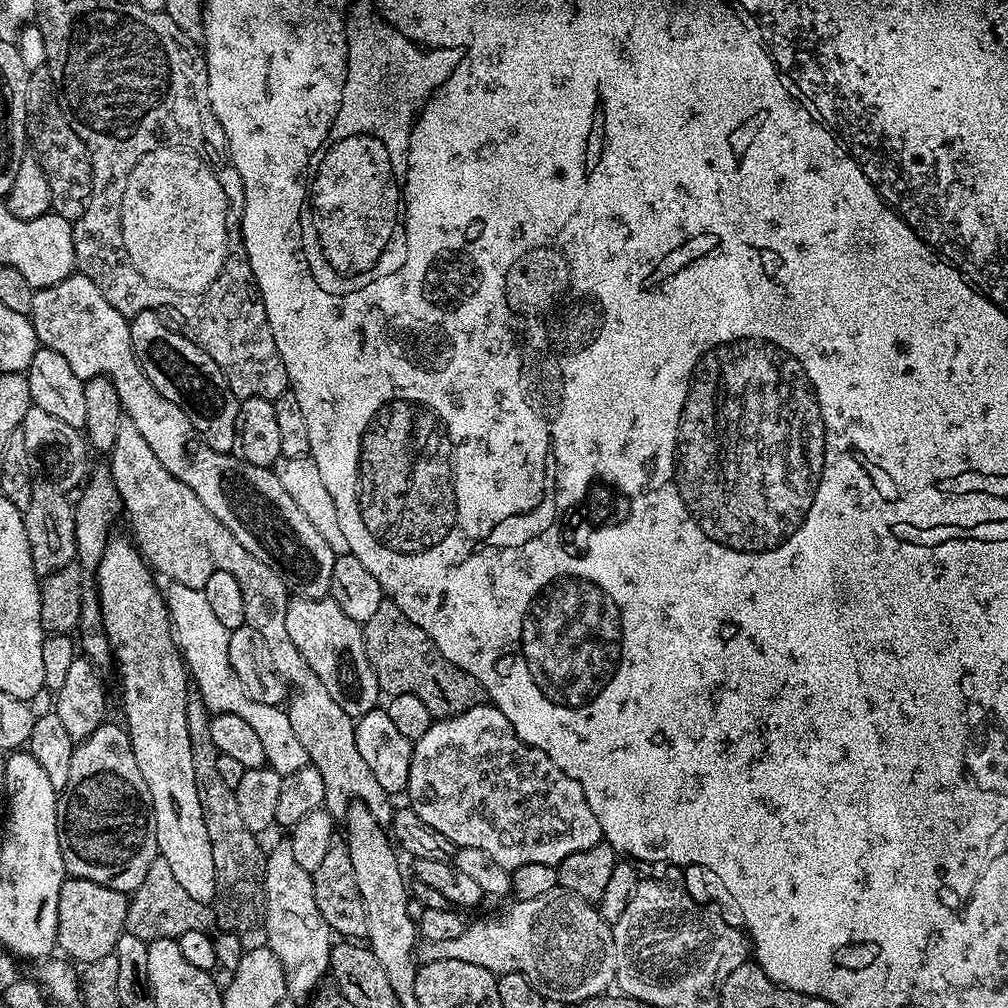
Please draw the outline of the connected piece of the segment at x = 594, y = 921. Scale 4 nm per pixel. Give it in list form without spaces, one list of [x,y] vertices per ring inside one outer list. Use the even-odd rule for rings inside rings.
[[[559,886],[550,890],[550,894],[529,900],[516,900],[513,905],[505,916],[500,916],[497,920],[476,920],[473,924],[469,923],[456,938],[425,943],[423,959],[471,962],[474,966],[482,966],[497,974],[520,972],[549,1001],[562,1000],[569,1006],[574,1006],[579,1000],[607,993],[613,987],[616,978],[616,951],[612,925],[600,916],[599,907]]]

